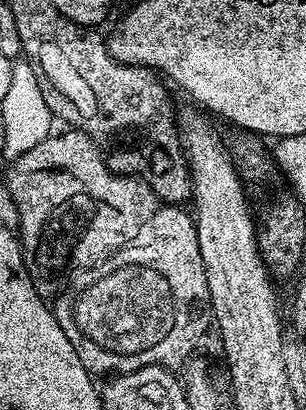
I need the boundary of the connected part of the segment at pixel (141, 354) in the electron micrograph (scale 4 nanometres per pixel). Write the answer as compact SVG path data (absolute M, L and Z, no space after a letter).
M180 205L157 206L154 217L135 241L95 267L77 274L73 278L77 279L55 296L58 325L62 325L62 333L70 337L70 345L74 345L78 361L82 361L89 375L112 377L143 367L180 369L197 354L196 346L213 322L212 298L206 285L206 265L202 265L202 253L198 249L196 224L184 209Z

